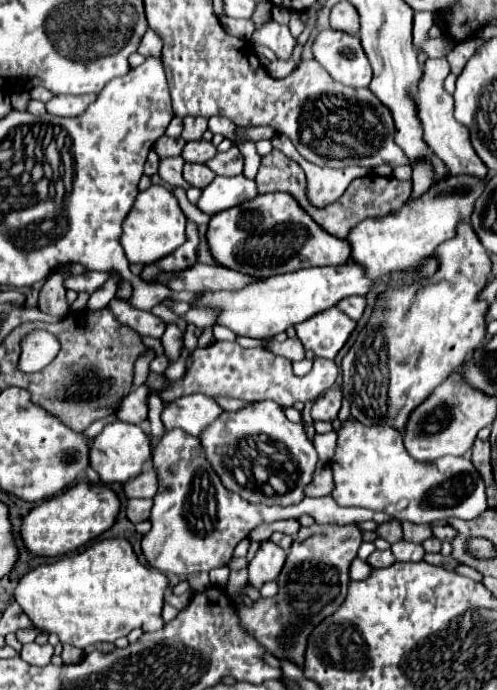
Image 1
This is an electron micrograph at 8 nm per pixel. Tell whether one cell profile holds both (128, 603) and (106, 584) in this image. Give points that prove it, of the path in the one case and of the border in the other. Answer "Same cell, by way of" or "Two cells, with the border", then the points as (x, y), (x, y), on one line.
Same cell, by way of (114, 595)

